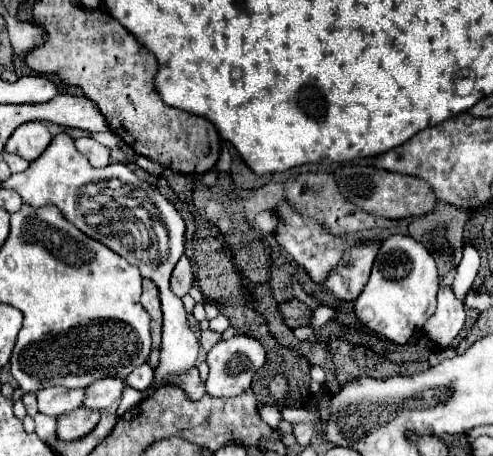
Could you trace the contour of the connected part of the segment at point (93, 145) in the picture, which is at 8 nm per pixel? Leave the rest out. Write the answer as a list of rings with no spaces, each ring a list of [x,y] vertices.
[[[92,137],[76,139],[76,147],[78,147],[78,151],[82,151],[82,155],[88,157],[92,167],[106,167],[110,163],[110,149],[100,145]]]

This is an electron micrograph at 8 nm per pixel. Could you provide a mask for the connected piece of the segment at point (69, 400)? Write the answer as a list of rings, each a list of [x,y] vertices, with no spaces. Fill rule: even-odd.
[[[46,387],[36,393],[38,411],[44,415],[58,417],[60,413],[74,411],[82,407],[84,389],[66,389],[66,387]]]

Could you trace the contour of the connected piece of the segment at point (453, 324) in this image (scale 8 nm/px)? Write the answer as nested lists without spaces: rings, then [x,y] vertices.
[[[440,287],[438,307],[426,321],[424,333],[440,347],[450,347],[464,327],[464,303],[454,295],[452,287]]]

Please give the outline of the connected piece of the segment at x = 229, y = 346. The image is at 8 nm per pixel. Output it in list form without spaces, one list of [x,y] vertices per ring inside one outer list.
[[[234,335],[228,341],[220,341],[208,353],[210,373],[208,373],[208,379],[206,379],[206,391],[212,397],[232,397],[232,395],[238,395],[238,393],[242,393],[244,389],[250,387],[254,375],[264,367],[264,363],[266,363],[266,351],[254,337]]]

